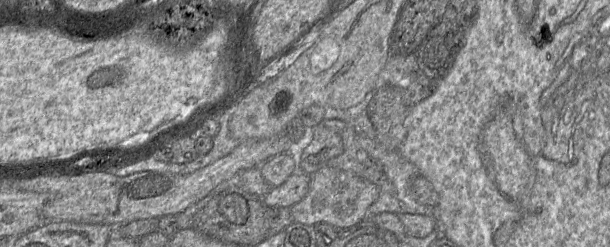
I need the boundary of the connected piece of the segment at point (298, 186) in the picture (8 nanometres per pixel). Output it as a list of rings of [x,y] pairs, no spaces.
[[[296,171],[281,185],[272,187],[262,198],[271,207],[292,207],[302,200],[309,190],[310,174]]]

